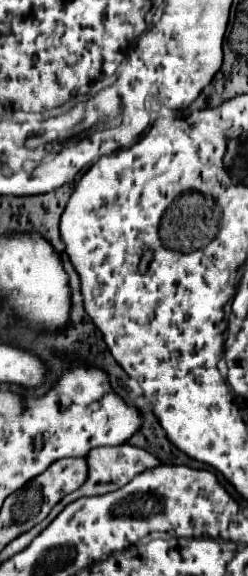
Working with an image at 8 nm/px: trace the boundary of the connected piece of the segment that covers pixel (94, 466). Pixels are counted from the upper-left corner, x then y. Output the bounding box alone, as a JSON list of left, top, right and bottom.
[60,443,160,505]

